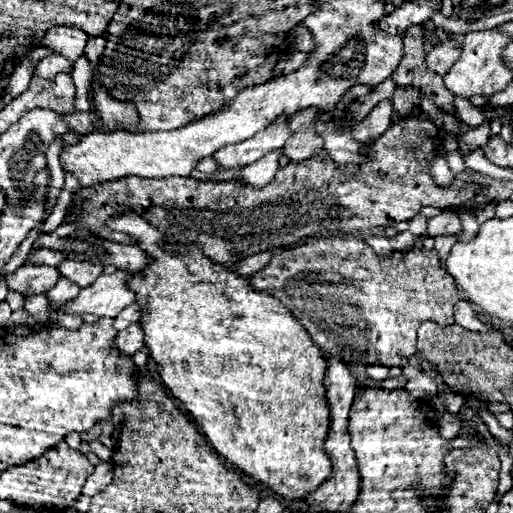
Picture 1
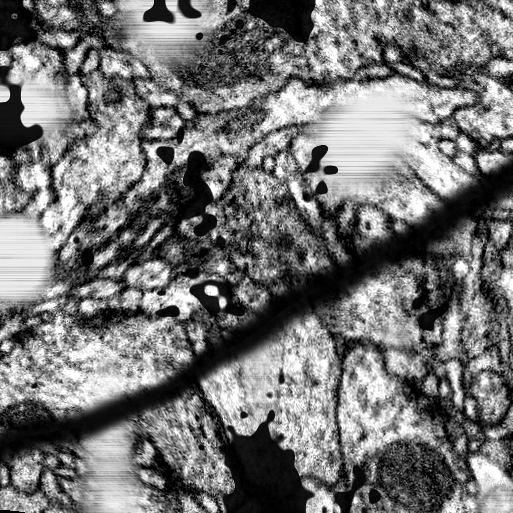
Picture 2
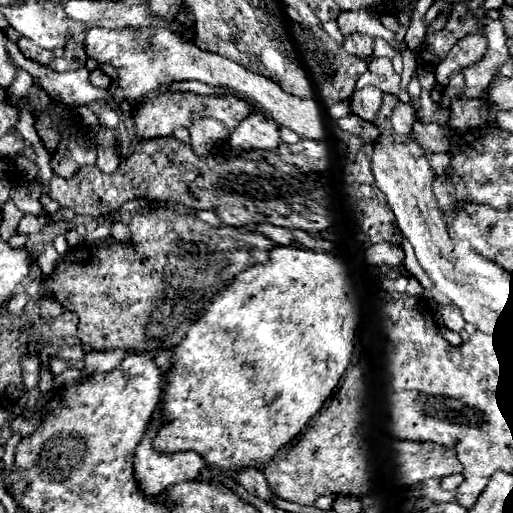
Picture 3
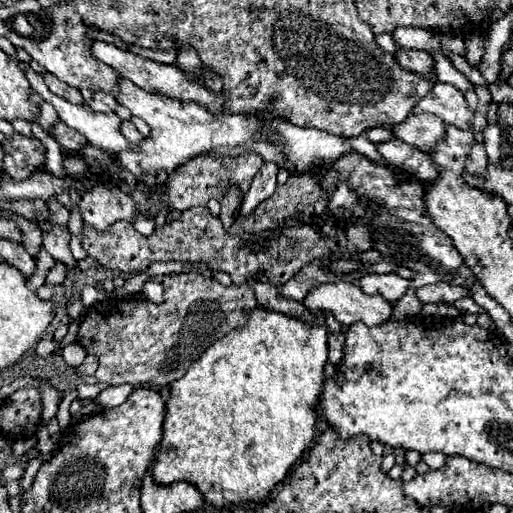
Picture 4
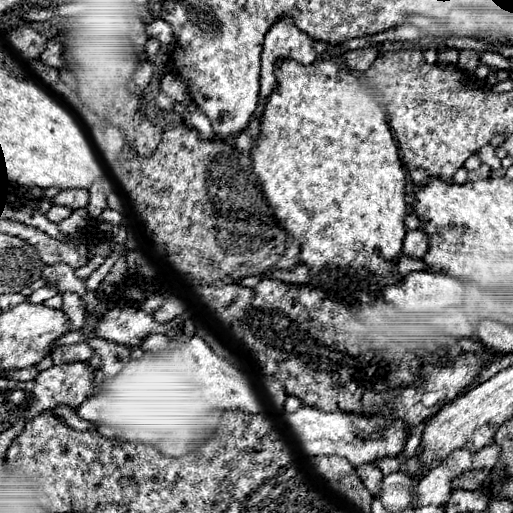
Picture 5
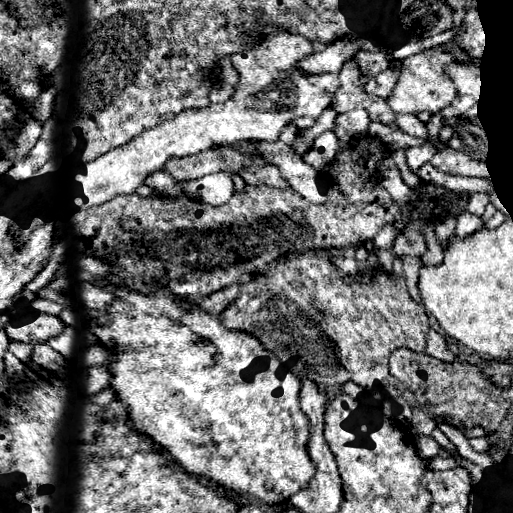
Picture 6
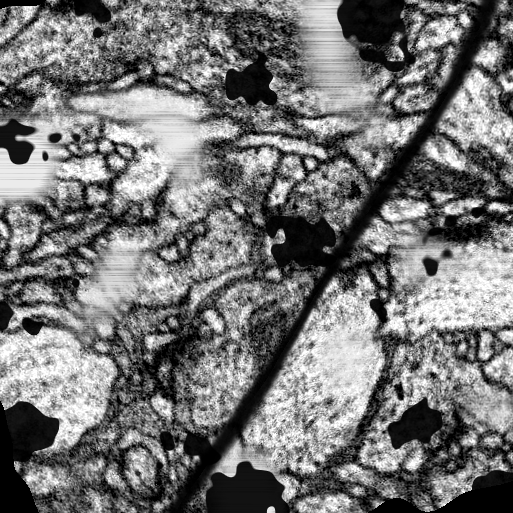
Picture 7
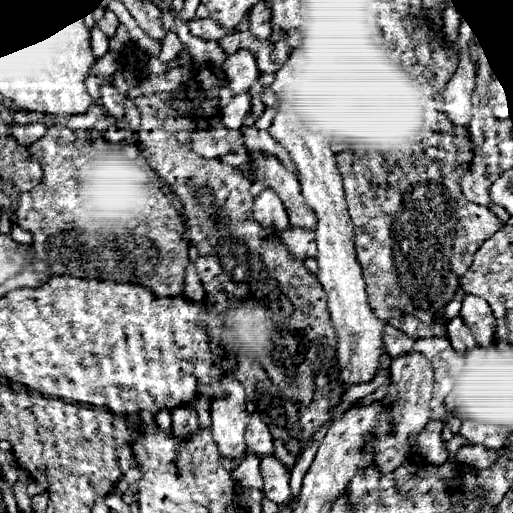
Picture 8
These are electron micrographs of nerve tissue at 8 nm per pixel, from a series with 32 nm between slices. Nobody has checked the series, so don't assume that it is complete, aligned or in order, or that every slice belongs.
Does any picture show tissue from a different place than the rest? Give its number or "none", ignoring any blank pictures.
none

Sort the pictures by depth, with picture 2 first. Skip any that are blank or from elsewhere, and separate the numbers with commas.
2, 7, 4, 3, 5, 8, 6, 1

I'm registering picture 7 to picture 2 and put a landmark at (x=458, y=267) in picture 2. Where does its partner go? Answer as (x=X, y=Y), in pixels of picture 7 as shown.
(x=151, y=360)

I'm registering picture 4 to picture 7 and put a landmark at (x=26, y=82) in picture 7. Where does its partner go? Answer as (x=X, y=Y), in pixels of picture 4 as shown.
(x=60, y=7)

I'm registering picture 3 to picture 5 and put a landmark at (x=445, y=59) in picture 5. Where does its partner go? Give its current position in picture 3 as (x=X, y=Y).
(x=343, y=502)

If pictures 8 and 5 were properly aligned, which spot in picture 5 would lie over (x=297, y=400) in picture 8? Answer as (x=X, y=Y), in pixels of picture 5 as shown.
(x=423, y=371)

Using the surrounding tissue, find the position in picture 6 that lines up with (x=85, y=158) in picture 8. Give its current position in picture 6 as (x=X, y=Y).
(x=384, y=302)

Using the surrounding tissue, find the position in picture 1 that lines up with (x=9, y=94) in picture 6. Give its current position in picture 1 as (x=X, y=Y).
(x=0, y=52)

